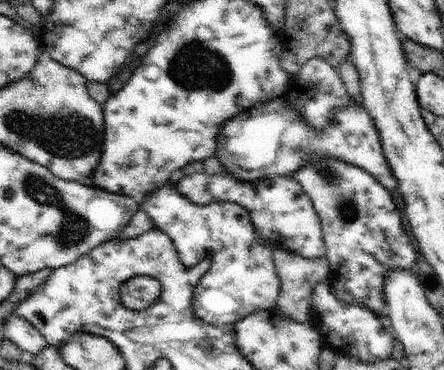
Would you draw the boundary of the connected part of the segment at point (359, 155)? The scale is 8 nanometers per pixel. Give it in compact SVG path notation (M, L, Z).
M281 94L271 102L257 104L227 120L217 132L215 157L221 161L227 174L251 184L274 176L292 177L299 168L311 164L315 159L341 160L345 164L370 172L387 190L397 188L397 180L387 160L383 158L381 142L373 120L367 116L365 110L357 108L353 103L335 110L327 128L315 130L301 118L295 108L288 106L287 100Z

